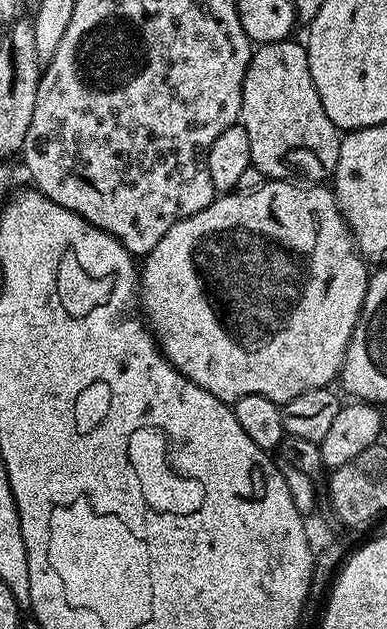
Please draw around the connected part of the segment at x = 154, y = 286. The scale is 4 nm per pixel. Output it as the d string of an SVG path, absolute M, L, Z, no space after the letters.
M267 181L255 191L219 194L204 209L200 209L200 213L192 213L192 217L176 221L176 225L172 225L172 229L168 229L168 233L156 241L156 249L152 249L141 260L140 307L146 310L145 322L154 332L162 356L179 373L188 377L188 381L200 385L200 389L212 393L212 397L231 405L240 397L249 395L268 397L268 401L285 405L292 401L292 397L300 397L300 393L330 387L333 379L335 382L341 376L348 341L356 329L371 274L371 268L359 253L354 234L340 213L334 192L329 186L303 185L298 181Z

